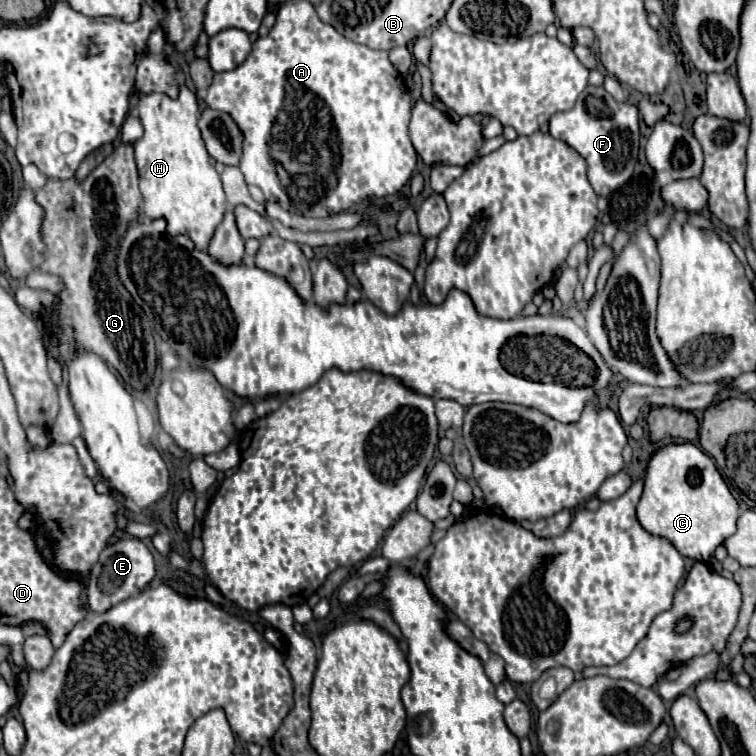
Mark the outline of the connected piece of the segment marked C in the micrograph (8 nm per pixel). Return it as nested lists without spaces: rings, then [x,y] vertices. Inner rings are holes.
[[[683,442],[683,444],[667,444],[651,454],[643,480],[643,496],[637,506],[637,520],[649,534],[667,538],[681,556],[707,562],[709,556],[715,552],[715,548],[735,532],[737,516],[739,516],[737,500],[733,498],[719,470],[715,468],[715,462],[701,448],[697,448],[691,442]]]

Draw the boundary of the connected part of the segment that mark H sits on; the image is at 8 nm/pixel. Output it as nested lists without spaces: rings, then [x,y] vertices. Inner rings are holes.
[[[181,86],[177,100],[169,98],[167,94],[141,96],[137,114],[145,128],[143,138],[135,142],[135,162],[137,162],[137,170],[139,170],[139,188],[143,194],[143,214],[149,220],[163,218],[167,222],[167,232],[171,232],[171,236],[185,234],[193,240],[193,244],[201,252],[207,252],[211,236],[215,234],[215,228],[223,222],[223,216],[229,210],[229,204],[227,204],[225,192],[221,188],[221,178],[219,178],[215,166],[209,162],[207,148],[201,140],[201,132],[197,126],[199,108],[197,108],[195,94],[191,90],[187,90],[185,86]]]

